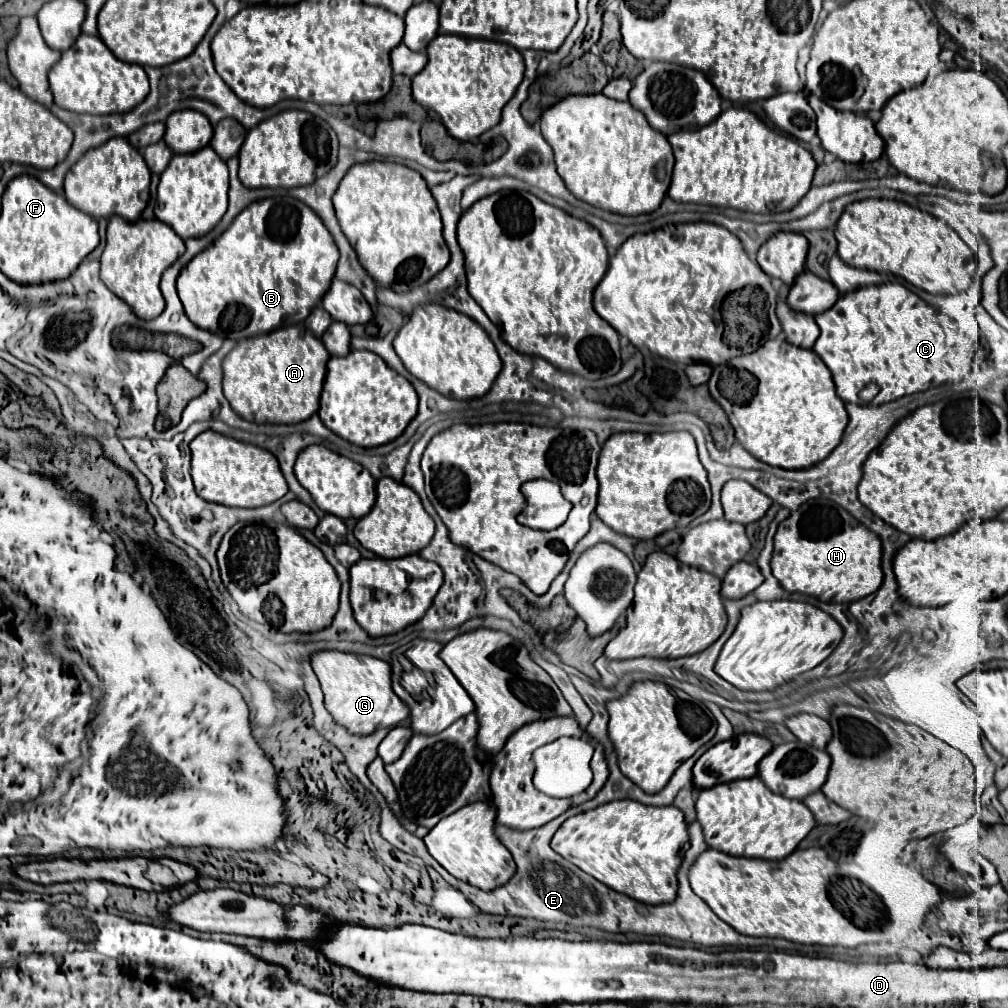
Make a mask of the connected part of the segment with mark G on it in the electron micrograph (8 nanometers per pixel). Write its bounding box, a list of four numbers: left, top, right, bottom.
[310,651,410,735]

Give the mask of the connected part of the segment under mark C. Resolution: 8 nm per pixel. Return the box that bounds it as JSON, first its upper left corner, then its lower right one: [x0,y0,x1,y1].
[812,283,987,405]

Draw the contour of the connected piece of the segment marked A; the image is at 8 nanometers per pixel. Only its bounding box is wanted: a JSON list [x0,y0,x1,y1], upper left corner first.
[224,323,330,423]

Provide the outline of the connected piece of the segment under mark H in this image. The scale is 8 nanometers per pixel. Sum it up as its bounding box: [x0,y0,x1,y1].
[772,501,882,603]

